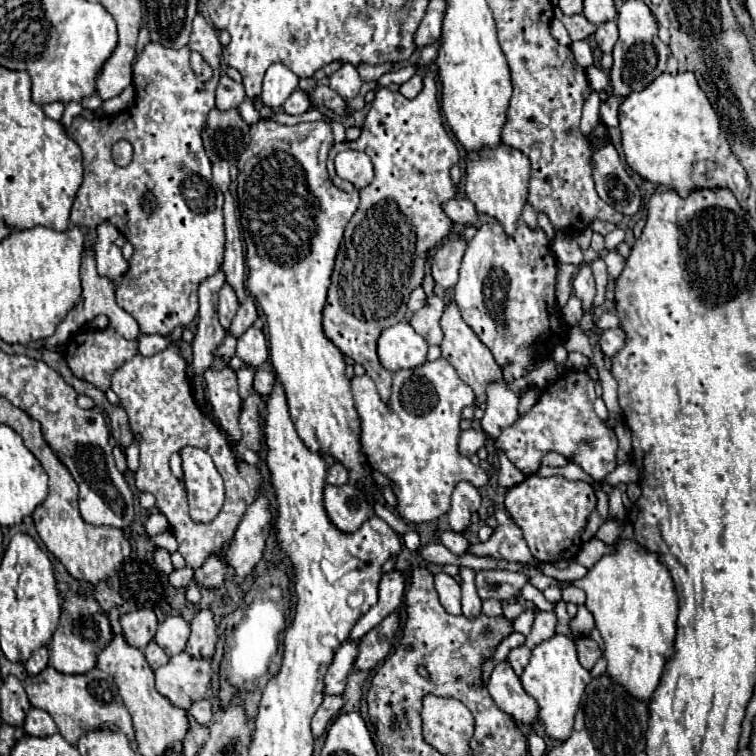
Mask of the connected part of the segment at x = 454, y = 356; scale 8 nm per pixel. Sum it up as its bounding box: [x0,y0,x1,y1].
[441,303,501,409]

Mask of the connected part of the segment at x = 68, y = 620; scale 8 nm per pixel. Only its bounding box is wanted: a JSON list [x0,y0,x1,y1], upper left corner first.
[49,595,113,675]

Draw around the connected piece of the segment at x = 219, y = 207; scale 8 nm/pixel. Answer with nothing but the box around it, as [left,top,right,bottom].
[67,15,225,335]

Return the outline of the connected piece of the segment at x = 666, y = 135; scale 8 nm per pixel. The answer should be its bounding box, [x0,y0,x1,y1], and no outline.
[619,73,747,203]

